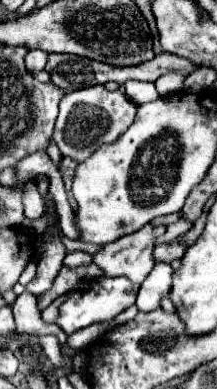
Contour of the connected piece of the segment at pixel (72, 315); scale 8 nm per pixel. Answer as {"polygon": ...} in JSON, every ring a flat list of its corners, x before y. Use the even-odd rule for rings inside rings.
{"polygon":[[98,277,94,279,88,287,74,291,72,297,68,301,64,301,60,305,60,317,58,317,58,325,62,327,62,331,66,335,74,333,76,329,88,327,92,323,106,323,116,319,122,311,126,311,130,305,134,305,136,301,136,293,138,293,138,285,134,285,130,279,126,277]]}

